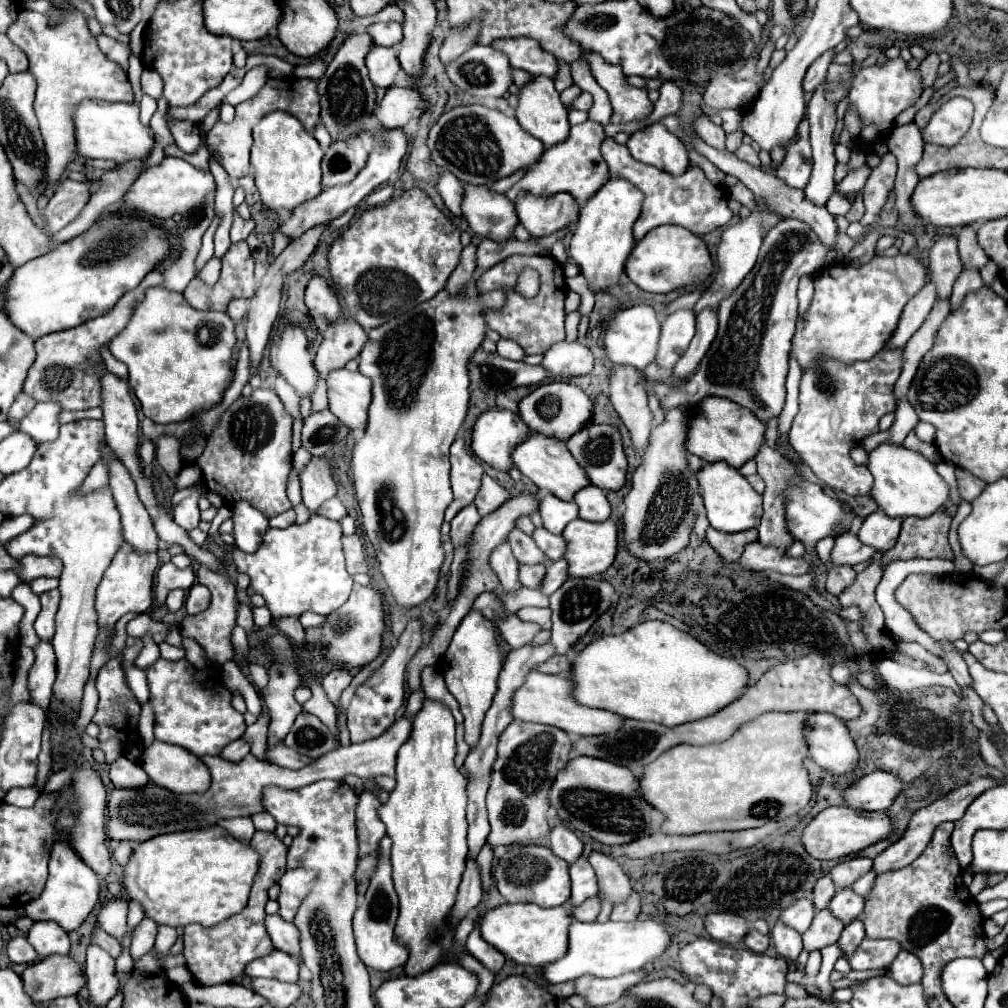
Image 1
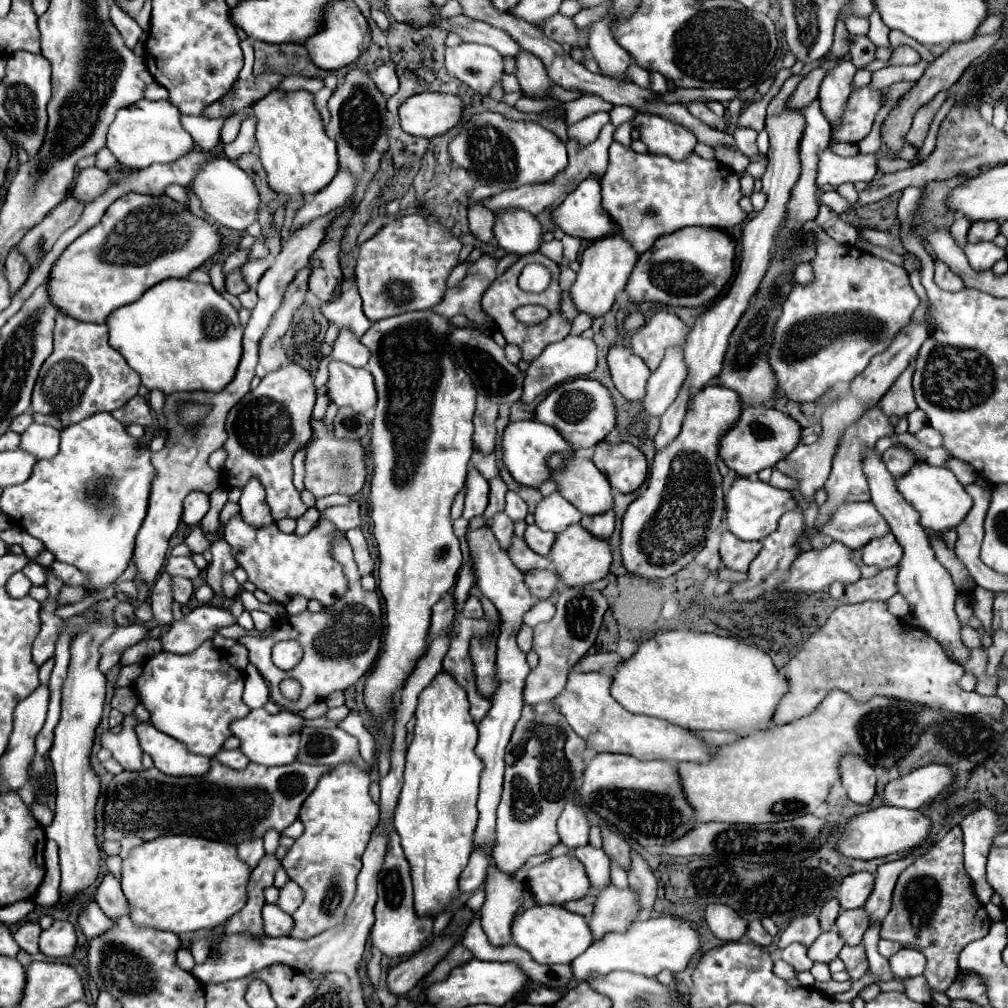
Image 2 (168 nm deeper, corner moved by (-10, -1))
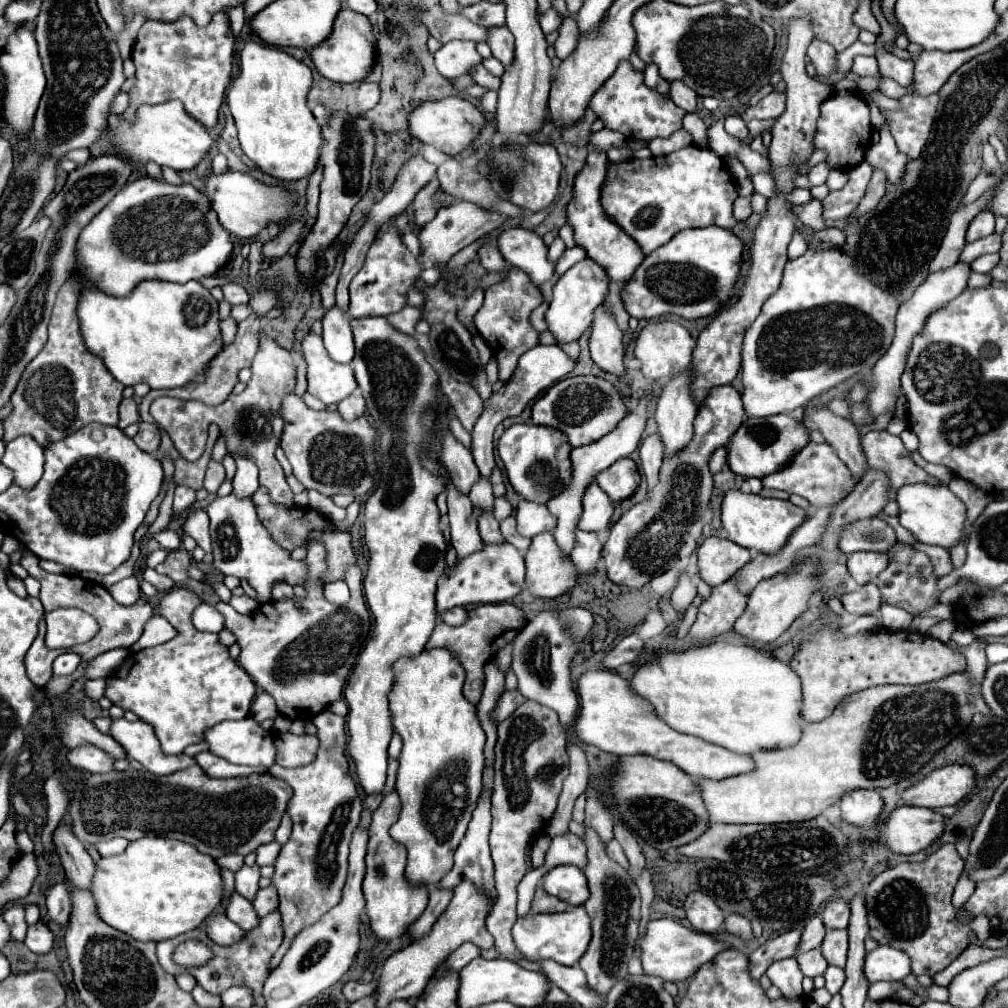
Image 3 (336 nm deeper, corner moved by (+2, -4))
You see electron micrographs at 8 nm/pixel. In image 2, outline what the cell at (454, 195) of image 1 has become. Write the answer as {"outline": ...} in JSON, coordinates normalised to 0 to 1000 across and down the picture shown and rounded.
{"outline":[[[468,201],[464,205],[464,219],[466,219],[468,233],[474,239],[484,241],[484,243],[492,243],[490,229],[488,229],[488,223],[490,223],[490,211],[488,209],[478,205],[476,201]]]}

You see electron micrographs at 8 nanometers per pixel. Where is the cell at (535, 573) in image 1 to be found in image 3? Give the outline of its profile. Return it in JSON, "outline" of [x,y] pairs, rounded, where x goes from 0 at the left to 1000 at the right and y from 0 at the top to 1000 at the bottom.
{"outline":[[[478,510],[474,514],[474,526],[476,526],[476,532],[482,540],[500,540],[502,538],[496,528],[496,520],[488,510],[484,510],[484,512]]]}

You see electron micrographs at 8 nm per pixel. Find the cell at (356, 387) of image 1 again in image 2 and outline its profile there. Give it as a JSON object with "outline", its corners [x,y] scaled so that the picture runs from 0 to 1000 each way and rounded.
{"outline":[[[339,358],[325,360],[325,392],[335,404],[349,404],[355,410],[365,410],[373,402],[371,376],[363,366],[349,364]]]}

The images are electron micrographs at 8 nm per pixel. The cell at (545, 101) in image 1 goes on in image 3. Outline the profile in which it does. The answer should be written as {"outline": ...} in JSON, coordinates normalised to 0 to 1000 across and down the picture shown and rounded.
{"outline":[[[490,26],[484,30],[484,46],[488,50],[488,56],[494,58],[500,63],[500,67],[504,67],[510,62],[510,36],[504,32],[502,26]]]}

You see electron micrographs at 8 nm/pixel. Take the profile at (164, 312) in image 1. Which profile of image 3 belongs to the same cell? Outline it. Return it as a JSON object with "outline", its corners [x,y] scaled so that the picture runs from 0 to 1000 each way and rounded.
{"outline":[[[147,278],[143,282],[137,282],[125,296],[109,296],[101,290],[95,290],[93,286],[87,286],[77,298],[77,315],[87,347],[95,353],[101,353],[109,371],[123,383],[135,383],[143,379],[149,385],[177,385],[187,379],[202,379],[206,361],[222,345],[216,300],[194,278],[188,278],[185,282]]]}

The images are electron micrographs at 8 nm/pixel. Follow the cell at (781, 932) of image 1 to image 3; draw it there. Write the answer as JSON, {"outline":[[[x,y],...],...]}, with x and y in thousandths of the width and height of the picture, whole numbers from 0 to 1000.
{"outline":[[[776,950],[770,952],[764,960],[762,960],[762,970],[766,972],[768,978],[774,980],[774,984],[780,990],[790,990],[796,988],[796,964],[792,960],[792,954],[788,950]]]}

